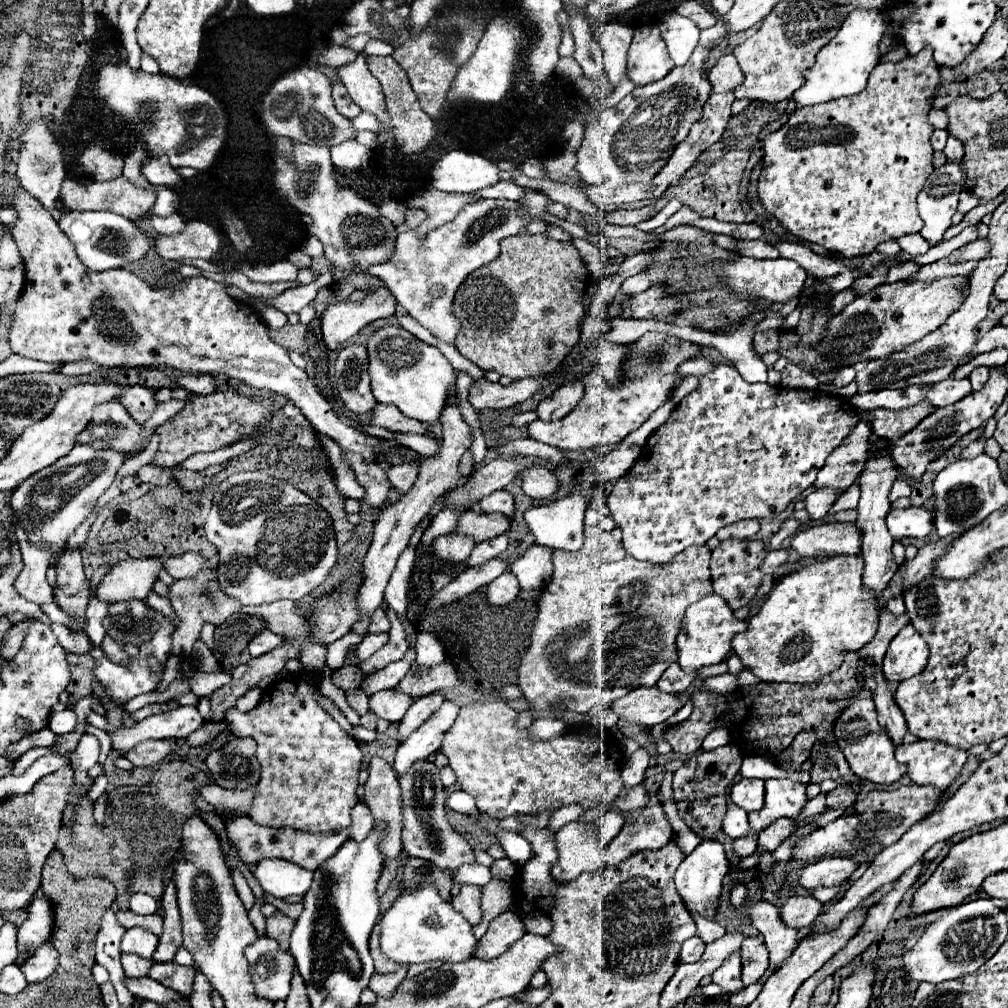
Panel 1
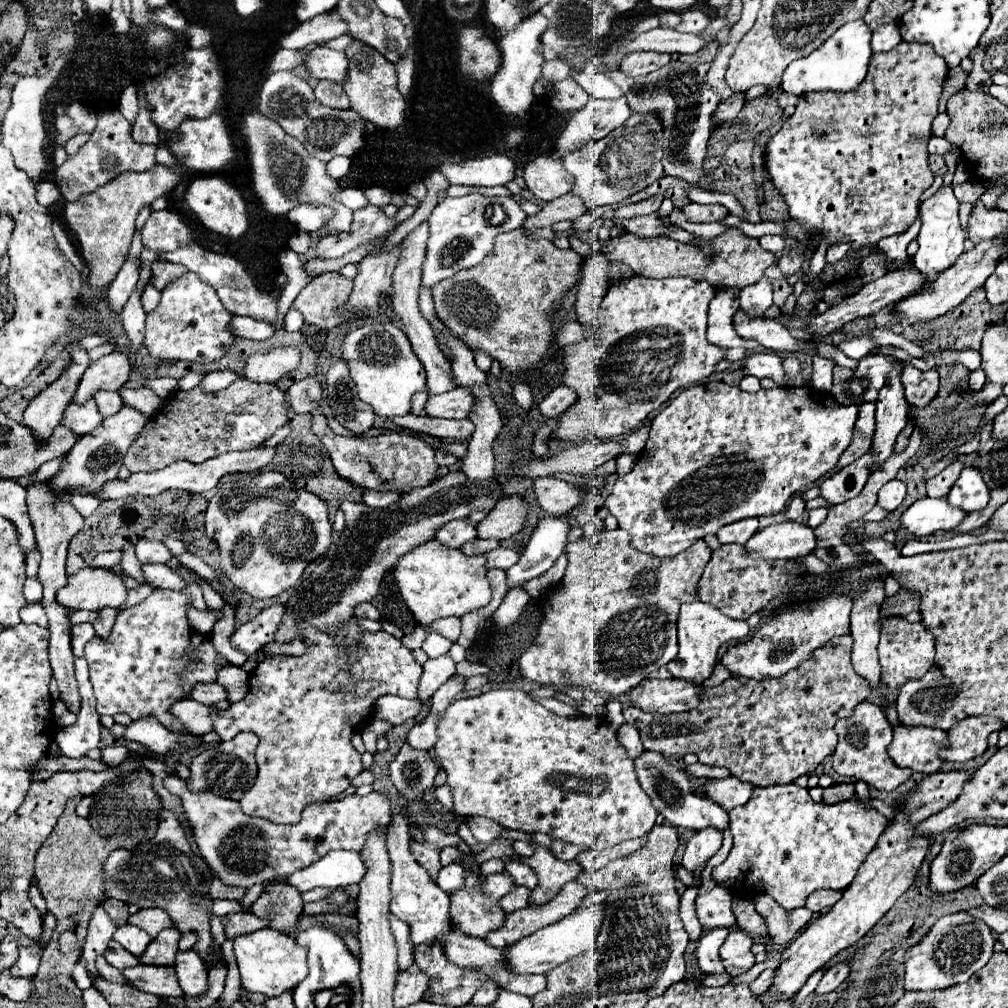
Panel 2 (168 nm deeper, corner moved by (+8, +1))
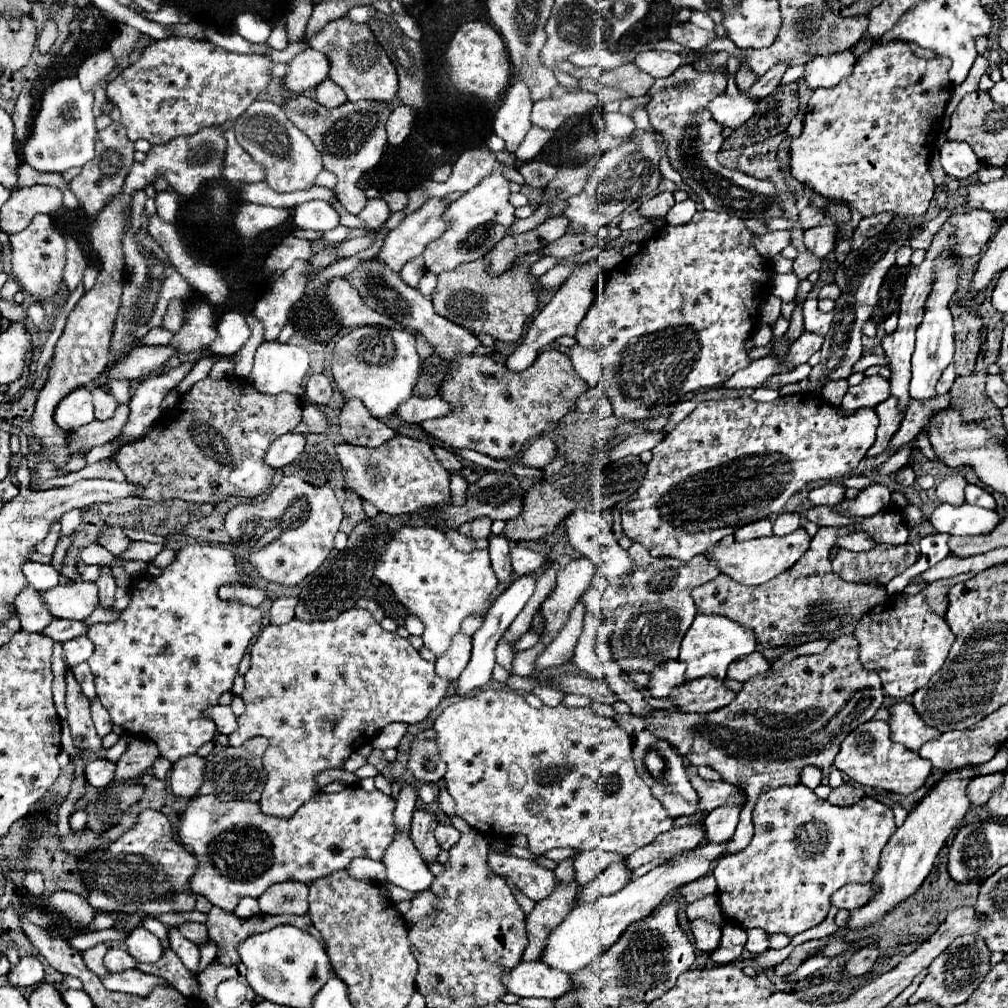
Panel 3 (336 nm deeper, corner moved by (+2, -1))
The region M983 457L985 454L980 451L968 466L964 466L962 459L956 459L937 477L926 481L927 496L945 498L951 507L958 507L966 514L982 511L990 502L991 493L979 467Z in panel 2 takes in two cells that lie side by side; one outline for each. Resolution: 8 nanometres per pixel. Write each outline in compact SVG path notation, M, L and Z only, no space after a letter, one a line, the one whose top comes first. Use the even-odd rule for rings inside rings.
M980 451L972 465L964 466L945 498L951 507L958 507L966 514L982 511L990 502L991 490L986 485L979 467L979 461L983 457L985 454Z
M956 459L951 465L948 465L943 471L938 473L937 477L926 481L927 496L933 498L946 498L947 492L960 476L964 463L962 459Z

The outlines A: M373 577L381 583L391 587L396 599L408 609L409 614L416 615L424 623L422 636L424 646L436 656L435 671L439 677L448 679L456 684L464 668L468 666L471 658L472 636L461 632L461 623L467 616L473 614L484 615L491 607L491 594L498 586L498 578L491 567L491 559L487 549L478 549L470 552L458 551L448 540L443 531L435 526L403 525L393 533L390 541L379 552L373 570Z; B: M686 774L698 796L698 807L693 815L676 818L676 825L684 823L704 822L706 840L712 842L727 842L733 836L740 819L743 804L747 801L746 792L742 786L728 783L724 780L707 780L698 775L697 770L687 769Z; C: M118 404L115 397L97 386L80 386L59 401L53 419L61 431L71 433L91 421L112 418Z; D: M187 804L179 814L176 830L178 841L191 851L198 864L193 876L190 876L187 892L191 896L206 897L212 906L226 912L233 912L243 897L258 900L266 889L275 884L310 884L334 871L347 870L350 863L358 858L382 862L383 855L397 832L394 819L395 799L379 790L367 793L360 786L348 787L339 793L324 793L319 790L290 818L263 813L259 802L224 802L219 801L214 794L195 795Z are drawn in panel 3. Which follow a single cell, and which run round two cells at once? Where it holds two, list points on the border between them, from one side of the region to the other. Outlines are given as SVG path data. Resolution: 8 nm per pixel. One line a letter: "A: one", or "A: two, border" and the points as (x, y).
A: two, border (460, 632), (450, 639), (449, 646), (437, 657)
B: two, border (738, 787), (736, 792), (714, 808), (703, 820)
C: two, border (90, 386), (93, 416), (95, 419)
D: one

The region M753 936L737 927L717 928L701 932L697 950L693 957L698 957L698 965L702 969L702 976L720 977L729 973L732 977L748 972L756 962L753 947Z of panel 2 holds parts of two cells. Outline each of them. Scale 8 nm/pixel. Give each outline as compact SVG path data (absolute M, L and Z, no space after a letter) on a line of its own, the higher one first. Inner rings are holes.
M733 927L720 948L720 957L723 960L726 972L732 977L748 972L756 962L753 947L753 936L747 931Z
M717 928L701 932L697 950L693 955L693 957L698 957L698 965L702 969L700 975L714 977L726 975L726 968L719 952L726 942L729 930L729 928Z

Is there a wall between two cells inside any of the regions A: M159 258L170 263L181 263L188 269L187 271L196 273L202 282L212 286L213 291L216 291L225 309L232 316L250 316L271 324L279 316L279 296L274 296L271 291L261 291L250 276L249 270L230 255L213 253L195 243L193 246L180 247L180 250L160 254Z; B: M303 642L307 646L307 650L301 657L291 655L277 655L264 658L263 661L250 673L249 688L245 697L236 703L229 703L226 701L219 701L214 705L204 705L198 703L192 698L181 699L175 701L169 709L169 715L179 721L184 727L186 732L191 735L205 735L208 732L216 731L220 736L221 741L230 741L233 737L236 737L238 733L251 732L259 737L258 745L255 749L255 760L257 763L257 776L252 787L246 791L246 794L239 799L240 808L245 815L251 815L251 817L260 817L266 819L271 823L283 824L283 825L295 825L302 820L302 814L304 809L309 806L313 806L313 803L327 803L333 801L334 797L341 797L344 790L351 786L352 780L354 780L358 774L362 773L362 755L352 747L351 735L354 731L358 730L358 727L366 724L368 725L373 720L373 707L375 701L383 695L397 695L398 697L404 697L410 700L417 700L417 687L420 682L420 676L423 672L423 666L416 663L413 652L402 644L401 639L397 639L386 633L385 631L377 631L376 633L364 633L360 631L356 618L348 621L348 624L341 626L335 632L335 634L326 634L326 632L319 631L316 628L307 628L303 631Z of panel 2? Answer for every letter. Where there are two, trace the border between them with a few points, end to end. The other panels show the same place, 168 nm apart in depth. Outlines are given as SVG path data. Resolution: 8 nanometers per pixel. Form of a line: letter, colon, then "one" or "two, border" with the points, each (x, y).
A: one
B: two, border (230, 703), (226, 708), (215, 709), (210, 714), (209, 718), (213, 730)

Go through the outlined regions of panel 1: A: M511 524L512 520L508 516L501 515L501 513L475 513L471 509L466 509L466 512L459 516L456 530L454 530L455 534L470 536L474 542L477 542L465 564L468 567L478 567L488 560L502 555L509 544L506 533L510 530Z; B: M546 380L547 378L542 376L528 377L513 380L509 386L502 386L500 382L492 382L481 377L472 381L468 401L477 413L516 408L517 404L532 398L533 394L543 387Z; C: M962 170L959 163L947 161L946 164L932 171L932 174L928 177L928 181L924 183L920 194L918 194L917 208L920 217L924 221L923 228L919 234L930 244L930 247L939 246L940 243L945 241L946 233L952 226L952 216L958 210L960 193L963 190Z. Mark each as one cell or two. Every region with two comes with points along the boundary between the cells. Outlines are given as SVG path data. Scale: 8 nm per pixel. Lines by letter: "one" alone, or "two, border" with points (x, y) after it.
A: two, border (505, 533), (491, 537), (477, 543)
B: one
C: one

